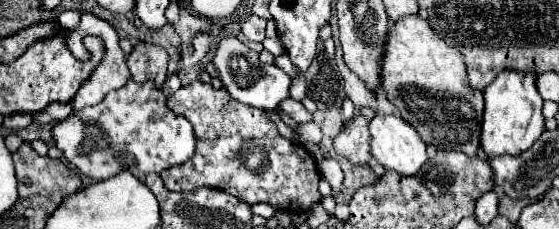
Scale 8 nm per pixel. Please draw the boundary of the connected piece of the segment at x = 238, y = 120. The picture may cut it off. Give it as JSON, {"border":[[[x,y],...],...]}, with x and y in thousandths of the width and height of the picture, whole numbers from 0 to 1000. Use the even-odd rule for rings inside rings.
{"border":[[[345,354],[309,406],[299,432],[299,467],[342,528],[352,598],[352,668],[345,694],[288,755],[302,834],[342,834],[374,808],[399,825],[445,895],[481,886],[488,913],[510,921],[549,921],[574,869],[567,834],[574,782],[567,712],[542,642],[503,598],[474,485],[428,459],[403,389],[381,389],[360,354]]]}

